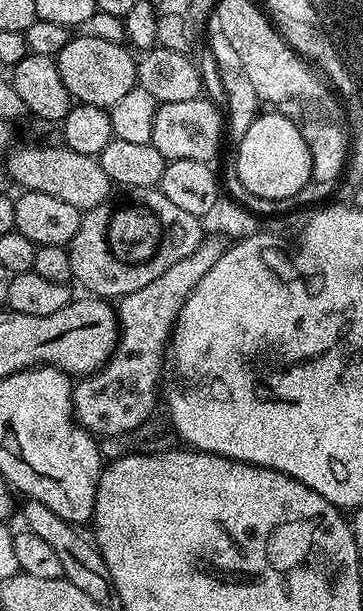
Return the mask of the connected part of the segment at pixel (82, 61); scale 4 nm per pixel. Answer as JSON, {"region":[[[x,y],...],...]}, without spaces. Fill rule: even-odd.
{"region":[[[85,36],[69,41],[66,48],[55,55],[56,67],[62,76],[62,84],[72,93],[77,103],[85,106],[111,108],[138,84],[136,76],[137,59],[132,59],[133,51],[124,44],[110,44],[110,40],[98,40]]]}

